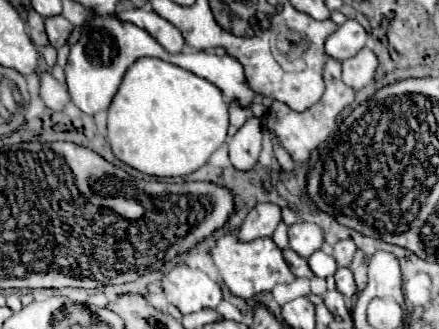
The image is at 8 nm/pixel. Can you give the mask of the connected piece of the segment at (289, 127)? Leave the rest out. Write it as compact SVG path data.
M329 58L325 68L323 68L323 80L325 80L325 94L321 96L321 100L307 108L305 112L293 112L287 104L283 102L273 102L273 106L267 112L267 128L271 128L281 146L291 154L291 158L295 162L305 162L309 160L309 156L323 146L335 132L337 132L337 118L341 116L341 112L353 102L353 88L349 88L343 80L341 80L341 62Z

